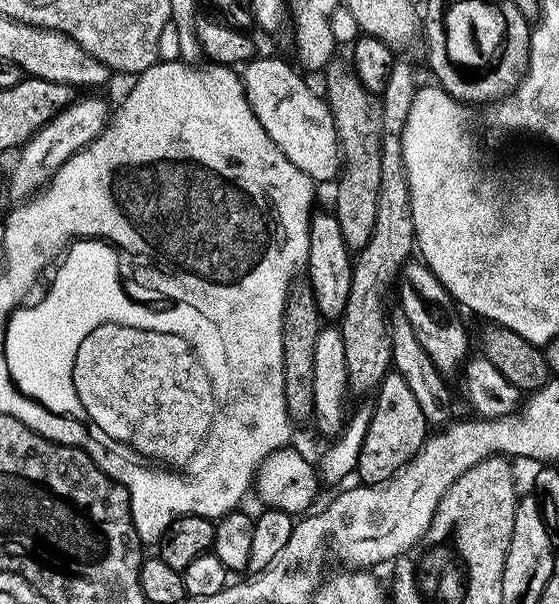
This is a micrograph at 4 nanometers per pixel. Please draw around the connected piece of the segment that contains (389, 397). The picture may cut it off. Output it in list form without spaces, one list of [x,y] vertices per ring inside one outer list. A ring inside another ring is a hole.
[[[396,373],[386,374],[376,388],[373,402],[375,413],[372,414],[371,424],[367,426],[367,436],[360,449],[356,470],[357,477],[362,478],[361,482],[366,485],[389,481],[414,460],[428,438],[428,424],[420,410],[420,401],[416,401],[404,377]]]

